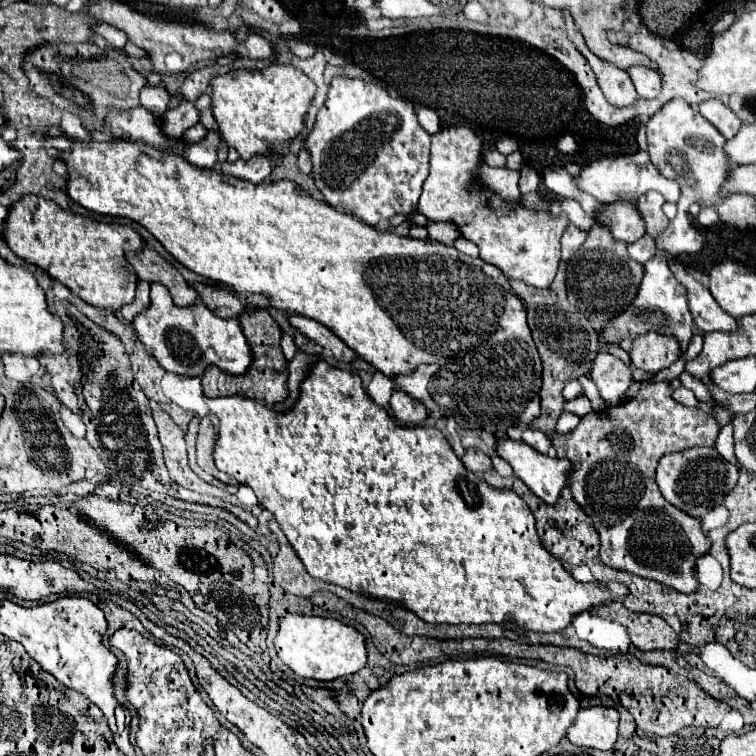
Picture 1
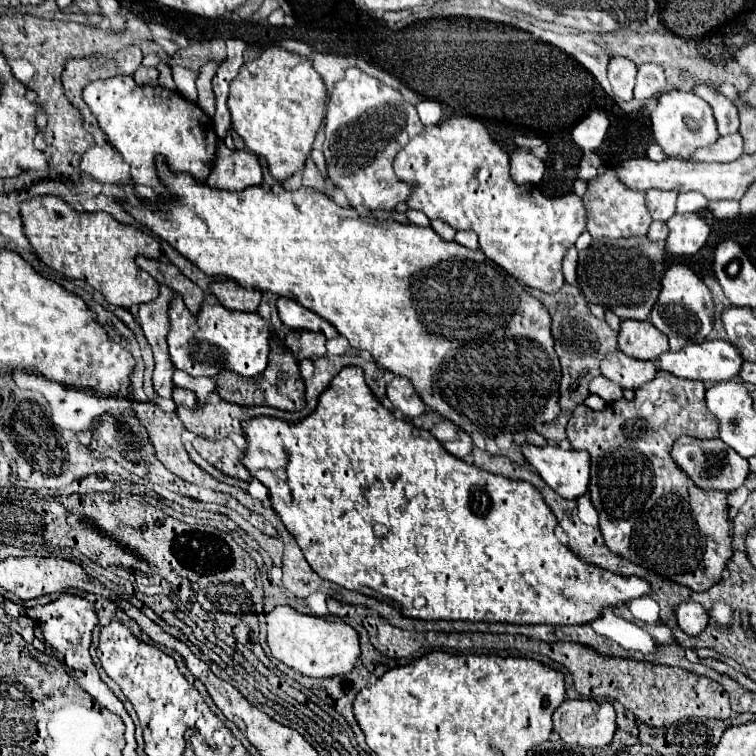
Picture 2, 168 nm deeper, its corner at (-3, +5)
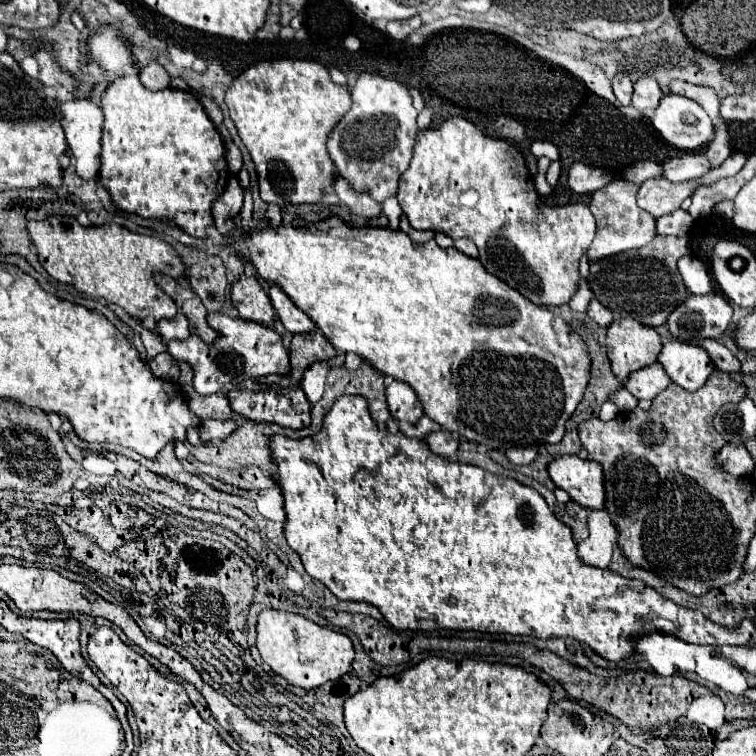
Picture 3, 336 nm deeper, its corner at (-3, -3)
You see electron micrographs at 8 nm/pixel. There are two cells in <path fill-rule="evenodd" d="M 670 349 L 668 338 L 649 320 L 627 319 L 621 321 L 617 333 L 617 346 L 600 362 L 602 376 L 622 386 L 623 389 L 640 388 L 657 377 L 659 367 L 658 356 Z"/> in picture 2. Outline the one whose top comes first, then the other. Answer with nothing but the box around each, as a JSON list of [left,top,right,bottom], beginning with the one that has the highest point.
[[616,319,670,361],[600,349,659,391]]

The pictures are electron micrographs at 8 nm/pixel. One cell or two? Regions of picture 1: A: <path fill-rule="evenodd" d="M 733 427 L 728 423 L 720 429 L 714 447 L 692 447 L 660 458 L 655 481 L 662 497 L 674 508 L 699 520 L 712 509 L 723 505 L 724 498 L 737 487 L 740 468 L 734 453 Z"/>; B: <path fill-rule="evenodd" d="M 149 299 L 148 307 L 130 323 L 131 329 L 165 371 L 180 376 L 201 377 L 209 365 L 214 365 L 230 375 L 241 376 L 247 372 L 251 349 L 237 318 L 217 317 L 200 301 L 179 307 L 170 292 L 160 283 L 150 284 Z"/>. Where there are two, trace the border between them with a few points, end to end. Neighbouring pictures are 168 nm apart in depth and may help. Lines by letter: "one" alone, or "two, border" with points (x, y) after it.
A: two, border (712, 447), (723, 458), (738, 467)
B: one

